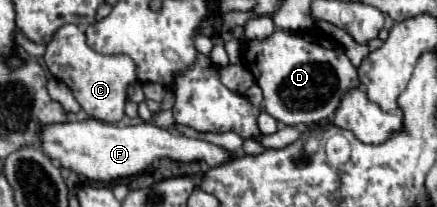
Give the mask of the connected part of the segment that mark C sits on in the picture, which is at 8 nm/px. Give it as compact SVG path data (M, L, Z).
M64 24L50 40L46 54L44 54L44 62L50 74L62 80L74 92L82 110L90 118L112 122L112 124L122 120L124 104L128 100L126 90L132 82L136 82L136 68L128 56L98 54L86 44L86 34L76 24Z

